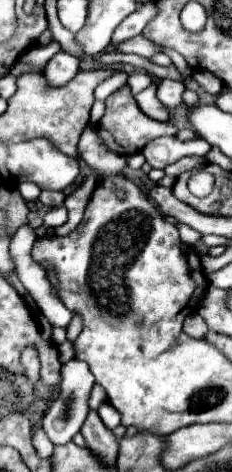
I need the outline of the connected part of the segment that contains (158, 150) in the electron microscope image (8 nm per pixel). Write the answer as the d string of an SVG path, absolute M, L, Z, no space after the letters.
M162 136L158 140L152 140L142 150L146 162L152 168L166 168L168 164L180 160L182 156L206 156L208 152L210 152L210 144L206 144L204 140L194 138L188 142L180 142L174 136Z

